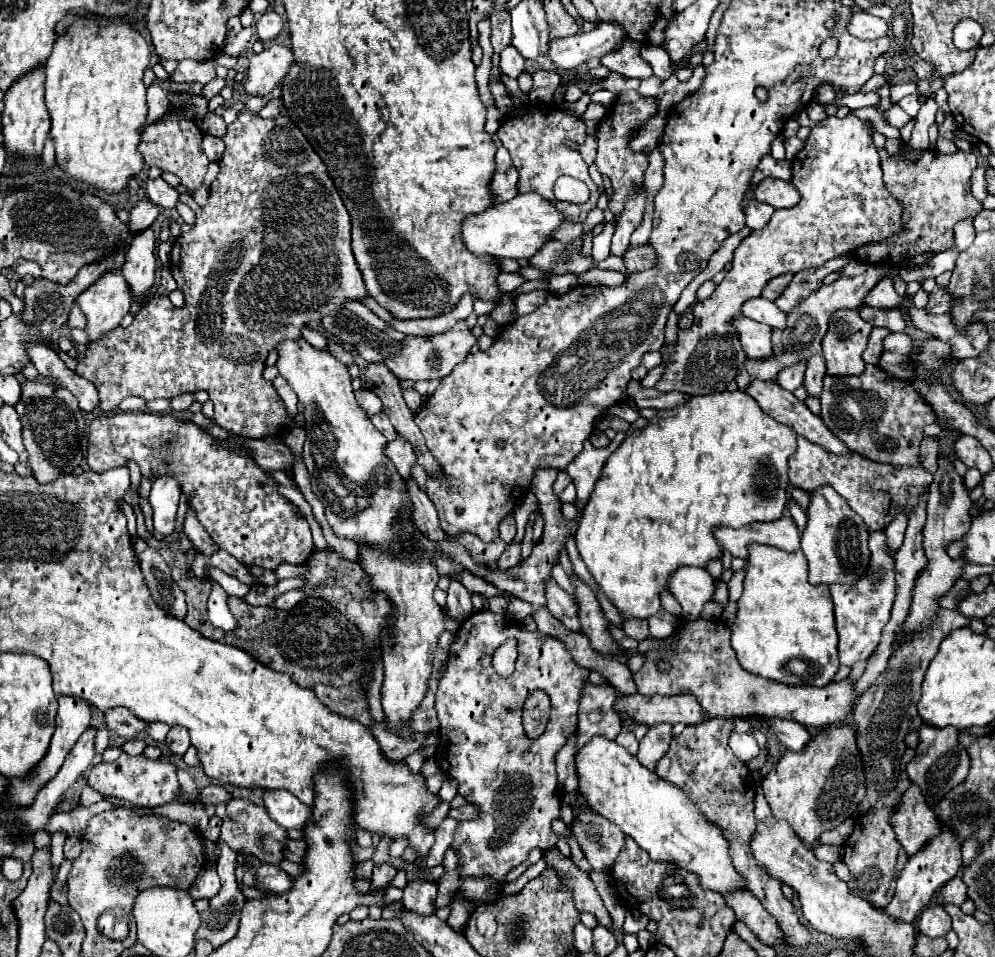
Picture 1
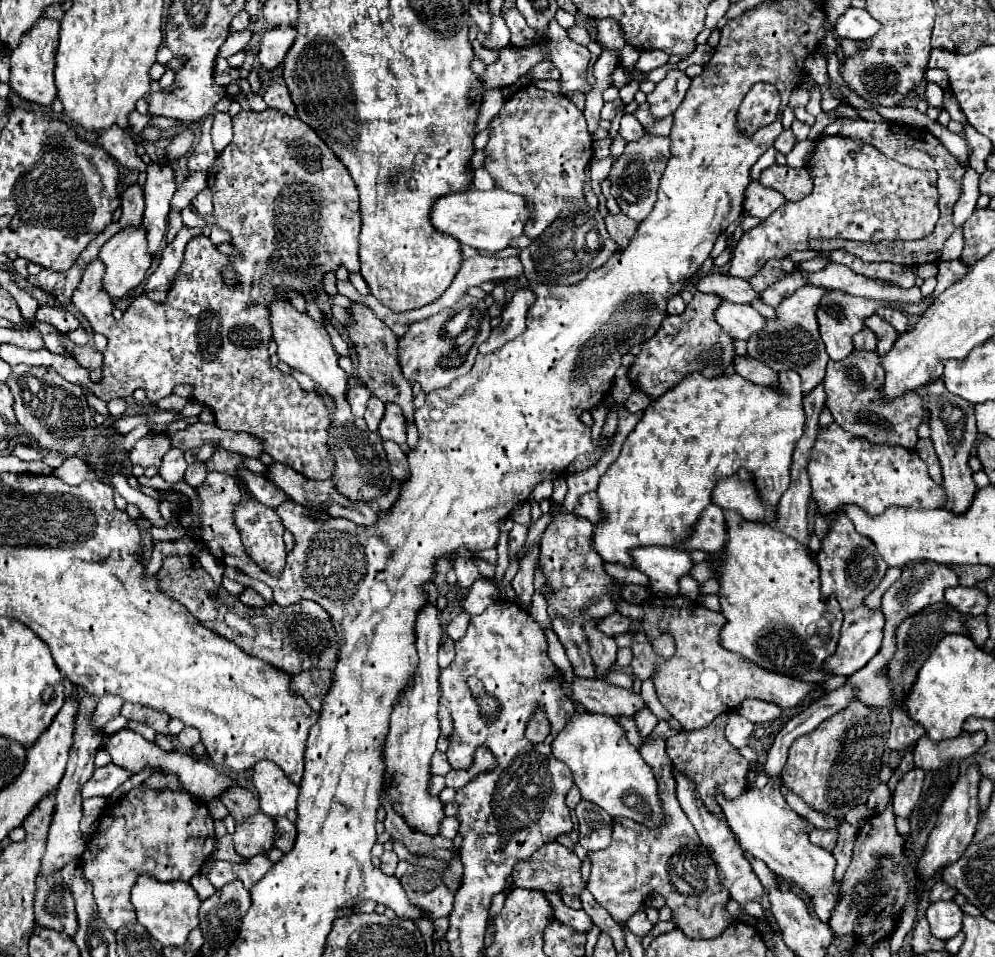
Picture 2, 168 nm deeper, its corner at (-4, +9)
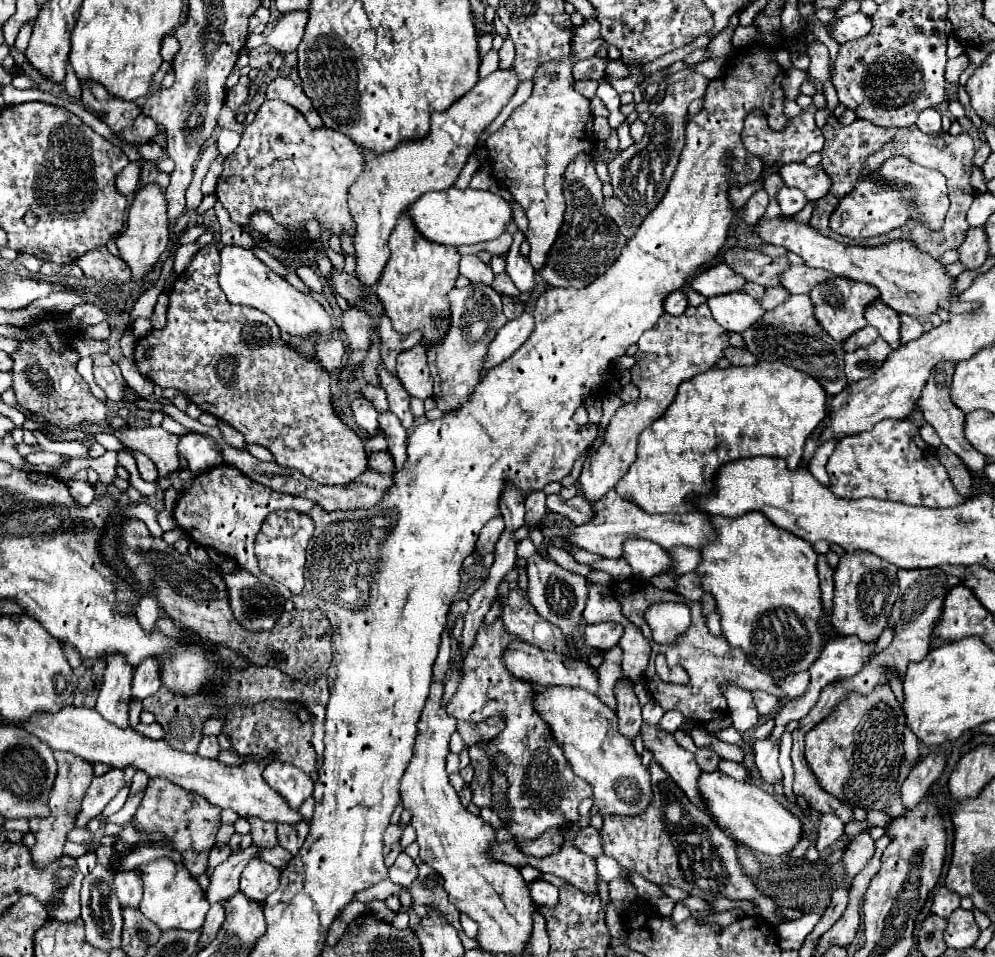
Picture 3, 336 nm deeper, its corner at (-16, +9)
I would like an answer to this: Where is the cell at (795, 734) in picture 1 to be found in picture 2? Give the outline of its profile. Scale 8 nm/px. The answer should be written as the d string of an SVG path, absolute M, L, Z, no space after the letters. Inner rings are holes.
M746 698L740 706L740 714L746 716L748 720L752 722L772 722L772 720L778 720L782 710L772 704L772 702L766 702L766 700L750 700Z

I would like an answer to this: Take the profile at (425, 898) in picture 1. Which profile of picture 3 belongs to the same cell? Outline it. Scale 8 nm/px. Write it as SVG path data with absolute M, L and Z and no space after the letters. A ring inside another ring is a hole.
M422 862L418 866L418 878L412 882L408 892L412 894L414 904L430 906L432 910L440 912L448 924L452 924L458 930L462 928L460 920L458 920L460 910L456 910L456 906L452 906L452 902L448 900L448 894L444 890L444 880L428 864Z

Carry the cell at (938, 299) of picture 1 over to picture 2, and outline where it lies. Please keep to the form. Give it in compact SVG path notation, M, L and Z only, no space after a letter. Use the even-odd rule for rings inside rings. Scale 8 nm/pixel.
M958 258L958 260L940 260L938 262L938 286L934 290L936 296L940 296L946 288L950 288L954 282L962 280L964 274L966 274L966 266L964 262Z

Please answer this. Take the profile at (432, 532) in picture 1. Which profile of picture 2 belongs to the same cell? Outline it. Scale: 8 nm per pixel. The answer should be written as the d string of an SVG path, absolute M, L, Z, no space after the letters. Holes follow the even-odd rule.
M384 440L384 450L386 450L386 458L390 464L390 474L394 480L406 480L408 476L408 462L406 462L406 452L402 450L402 446L398 446L396 442L388 442Z

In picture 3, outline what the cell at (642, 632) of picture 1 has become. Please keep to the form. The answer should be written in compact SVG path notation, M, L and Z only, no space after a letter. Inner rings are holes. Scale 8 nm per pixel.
M600 622L600 624L590 624L586 626L584 638L586 644L598 650L610 650L614 644L618 644L618 640L622 638L624 628L618 622Z

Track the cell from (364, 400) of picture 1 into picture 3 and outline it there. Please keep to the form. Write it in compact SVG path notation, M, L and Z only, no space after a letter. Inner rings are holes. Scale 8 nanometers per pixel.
M356 398L352 402L352 414L354 414L354 420L368 432L368 434L374 434L378 430L378 412L374 408L374 404L366 398Z

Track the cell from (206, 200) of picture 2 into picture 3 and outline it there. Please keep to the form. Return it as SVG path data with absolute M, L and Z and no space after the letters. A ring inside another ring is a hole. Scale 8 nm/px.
M220 202L214 204L214 212L216 212L218 222L222 226L222 244L238 244L238 246L244 246L244 248L250 248L254 244L250 234L244 232L242 226L238 226L230 220L230 214L226 212L226 208Z

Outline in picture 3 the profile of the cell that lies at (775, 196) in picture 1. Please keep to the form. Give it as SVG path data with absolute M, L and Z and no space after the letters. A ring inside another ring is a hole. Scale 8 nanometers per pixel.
M782 164L778 170L780 178L784 180L784 186L798 188L804 192L808 200L824 198L830 190L830 176L820 168L808 168L806 164Z

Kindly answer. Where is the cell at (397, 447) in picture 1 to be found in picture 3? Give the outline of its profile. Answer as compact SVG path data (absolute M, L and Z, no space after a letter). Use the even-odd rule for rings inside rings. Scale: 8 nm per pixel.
M384 364L380 366L380 386L388 394L390 412L398 416L400 424L404 426L404 430L410 430L412 424L414 424L414 416L412 416L410 406L408 406L408 392L404 390L404 386L400 384L400 380L396 376L392 376L392 374L388 374L384 370Z

